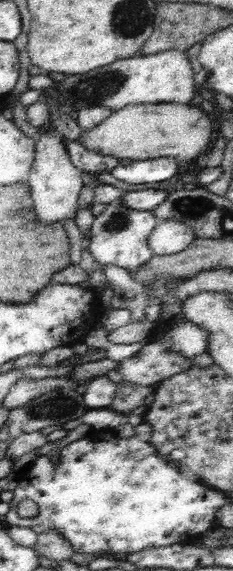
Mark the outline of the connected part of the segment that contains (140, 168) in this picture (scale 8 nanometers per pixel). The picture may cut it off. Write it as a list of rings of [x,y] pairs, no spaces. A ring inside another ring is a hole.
[[[159,157],[133,161],[129,165],[119,164],[111,174],[125,183],[167,182],[179,173],[179,162],[173,157]]]

